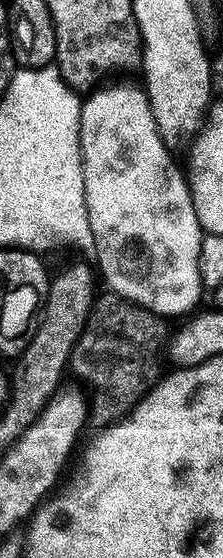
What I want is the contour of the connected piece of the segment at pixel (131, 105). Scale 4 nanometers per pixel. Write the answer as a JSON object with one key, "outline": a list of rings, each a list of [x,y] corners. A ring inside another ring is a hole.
{"outline":[[[139,83],[111,84],[104,86],[109,88],[101,87],[93,91],[83,101],[80,110],[84,189],[90,226],[96,239],[94,255],[100,259],[99,275],[103,283],[104,280],[108,283],[107,291],[111,295],[120,296],[131,304],[139,304],[156,316],[191,317],[199,309],[196,307],[206,293],[204,276],[200,270],[200,255],[204,252],[206,233],[200,225],[193,189],[185,173],[184,176],[180,173],[172,157],[173,149],[160,136],[147,91]]]}

